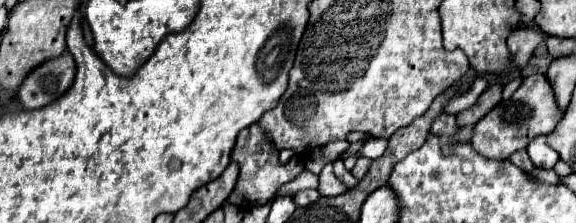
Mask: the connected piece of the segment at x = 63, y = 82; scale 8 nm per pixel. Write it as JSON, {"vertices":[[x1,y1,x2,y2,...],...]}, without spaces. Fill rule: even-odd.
{"vertices":[[63,53,59,57,47,59,41,65,37,65,21,83,17,89,17,99,23,105,23,109,39,109,51,101,55,101,59,95,65,93,65,89,73,83,75,77,75,61,71,53]]}

